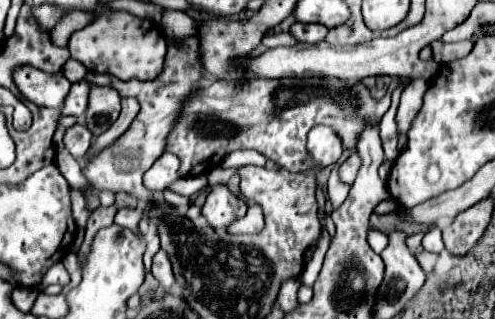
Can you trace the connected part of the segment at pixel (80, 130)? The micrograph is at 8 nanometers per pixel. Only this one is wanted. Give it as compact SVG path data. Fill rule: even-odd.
M74 124L66 130L64 136L64 146L66 150L80 162L80 166L84 166L84 156L88 152L88 148L92 146L92 134L84 124Z

